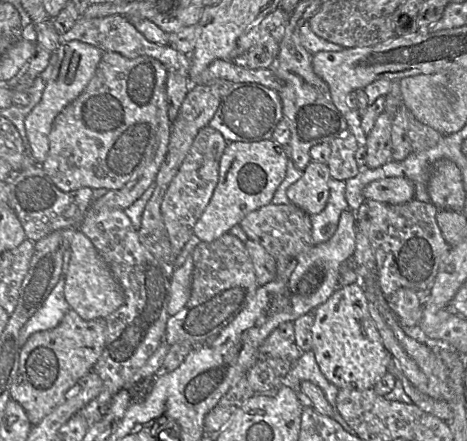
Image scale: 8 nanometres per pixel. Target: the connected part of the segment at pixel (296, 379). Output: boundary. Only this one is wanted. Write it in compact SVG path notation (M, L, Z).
M312 351L304 352L297 362L293 363L289 373L283 380L283 385L291 388L304 407L308 407L311 406L311 401L301 391L302 381L310 381L317 385L323 391L331 406L335 407L339 388L324 376Z

